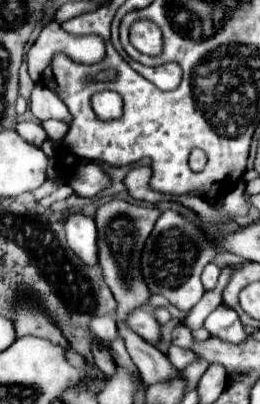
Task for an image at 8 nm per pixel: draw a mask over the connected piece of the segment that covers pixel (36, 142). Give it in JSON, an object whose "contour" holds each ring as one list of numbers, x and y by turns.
{"contour":[[19,122,17,132,25,142,29,142,33,146,41,146,41,142,47,140,47,134,45,134,43,126,37,124,37,122]]}

